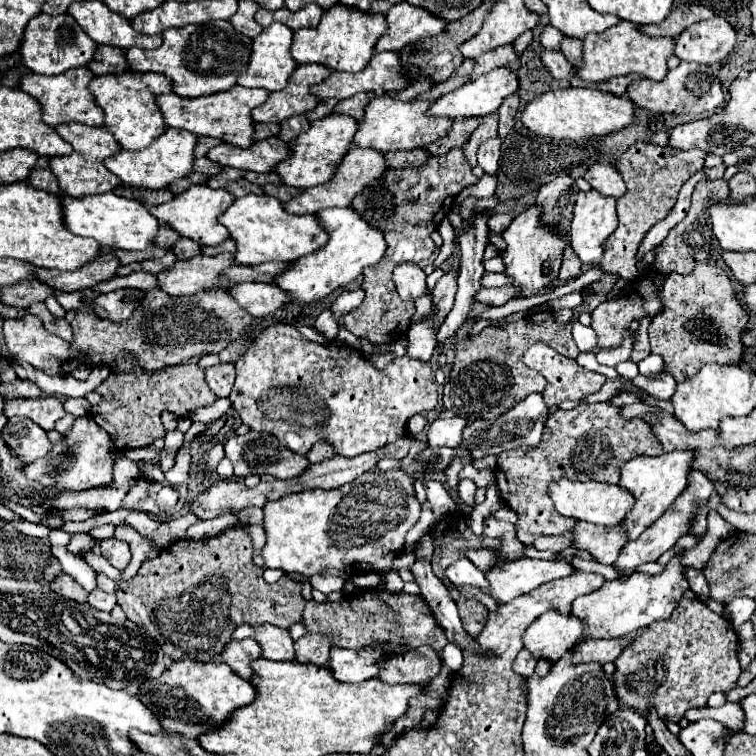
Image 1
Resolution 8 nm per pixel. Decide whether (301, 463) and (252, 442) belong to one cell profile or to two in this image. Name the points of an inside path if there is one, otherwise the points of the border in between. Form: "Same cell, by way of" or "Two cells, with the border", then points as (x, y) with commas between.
Same cell, by way of (276, 455)

